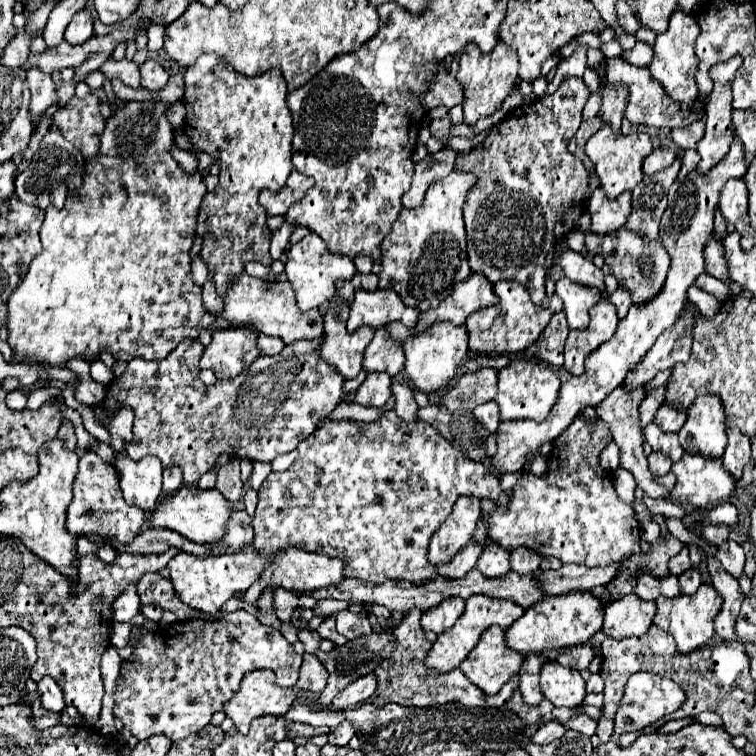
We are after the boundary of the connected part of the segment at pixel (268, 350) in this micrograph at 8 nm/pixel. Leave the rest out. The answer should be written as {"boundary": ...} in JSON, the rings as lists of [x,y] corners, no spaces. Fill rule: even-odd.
{"boundary":[[[259,335],[259,349],[265,353],[265,355],[277,355],[281,353],[285,347],[285,343],[277,337],[267,337],[267,335]]]}

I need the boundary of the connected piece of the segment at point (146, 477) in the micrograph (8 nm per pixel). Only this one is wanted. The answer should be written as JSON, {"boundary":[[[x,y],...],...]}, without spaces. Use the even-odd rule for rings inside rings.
{"boundary":[[[115,455],[111,465],[119,473],[119,487],[125,501],[143,511],[153,511],[161,499],[161,461],[157,457],[133,461],[127,455]]]}

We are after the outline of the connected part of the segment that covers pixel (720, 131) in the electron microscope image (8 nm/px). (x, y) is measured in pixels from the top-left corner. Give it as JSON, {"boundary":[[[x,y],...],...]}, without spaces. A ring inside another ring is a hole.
{"boundary":[[[731,57],[729,61],[723,61],[719,65],[715,65],[713,69],[709,69],[709,75],[715,83],[711,95],[709,95],[709,101],[707,101],[707,107],[705,107],[705,135],[703,139],[699,141],[697,145],[697,151],[701,155],[701,163],[697,167],[699,173],[707,173],[709,169],[713,169],[729,151],[729,145],[731,145],[731,139],[733,139],[733,125],[731,125],[731,113],[733,113],[733,107],[731,107],[731,83],[733,83],[733,77],[735,77],[735,71],[741,67],[741,57]]]}

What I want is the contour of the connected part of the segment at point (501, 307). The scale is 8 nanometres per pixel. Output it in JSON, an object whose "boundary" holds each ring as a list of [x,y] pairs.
{"boundary":[[[497,281],[495,283],[495,295],[499,297],[499,303],[493,307],[479,309],[467,317],[467,329],[469,329],[469,349],[477,355],[517,355],[523,353],[541,331],[551,321],[551,311],[535,305],[529,297],[529,291],[519,281]]]}

